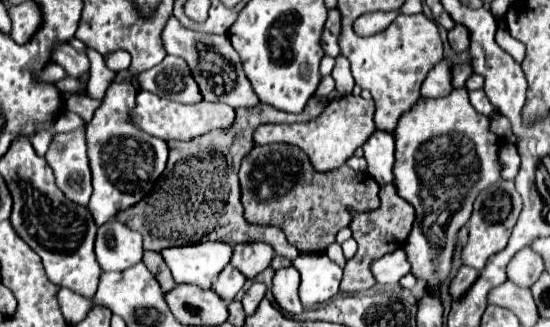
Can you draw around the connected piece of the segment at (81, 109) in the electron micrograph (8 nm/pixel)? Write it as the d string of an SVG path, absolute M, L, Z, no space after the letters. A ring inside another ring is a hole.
M73 94L73 96L67 98L65 106L67 106L67 110L79 114L85 122L89 122L91 114L95 114L95 110L101 106L101 102L103 100L93 100L87 94Z

